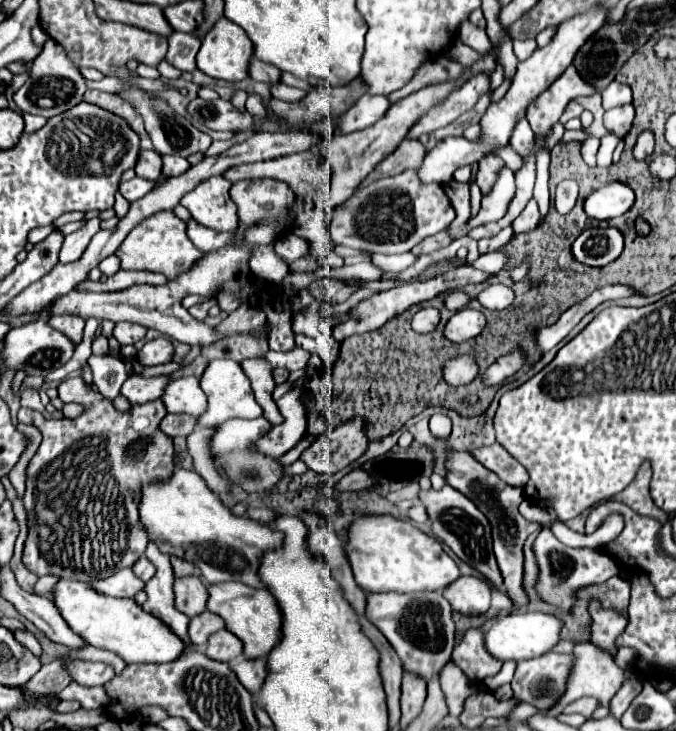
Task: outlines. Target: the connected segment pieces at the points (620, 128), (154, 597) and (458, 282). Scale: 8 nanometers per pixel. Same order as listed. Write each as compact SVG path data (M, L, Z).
M632 103L614 107L604 113L604 125L610 133L614 133L621 139L630 130L634 119L634 107Z
M148 543L144 555L154 563L156 575L144 587L148 593L148 599L142 607L148 613L162 619L166 625L170 625L170 629L176 635L180 635L182 639L188 639L190 619L174 607L174 591L172 591L174 571L170 567L170 557L166 553L160 553L160 549L156 549L156 543Z
M464 267L460 271L456 271L456 275L452 275L452 283L448 283L448 291L450 289L460 289L468 283L480 283L480 281L486 281L490 275L484 273L484 271L478 271L478 269L472 269L472 267Z

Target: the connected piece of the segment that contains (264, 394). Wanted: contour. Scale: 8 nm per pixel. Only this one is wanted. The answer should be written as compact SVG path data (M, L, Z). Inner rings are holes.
M266 357L242 359L240 365L242 365L246 377L248 377L250 383L252 383L256 403L260 403L260 407L262 407L262 411L264 411L264 417L266 417L272 425L282 423L282 415L280 415L276 403L274 403L272 397L270 397L270 393L272 393L274 387L276 387L274 377L272 377L272 365L266 361Z

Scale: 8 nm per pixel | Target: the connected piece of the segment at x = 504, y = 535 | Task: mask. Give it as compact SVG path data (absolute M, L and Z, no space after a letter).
M448 451L448 459L446 459L446 483L452 485L454 489L460 489L464 493L468 493L468 497L472 497L472 503L478 505L478 509L488 517L488 521L492 523L492 535L494 535L494 553L498 559L498 567L502 571L504 577L504 585L508 595L514 601L514 609L524 607L526 605L526 593L522 589L522 547L526 537L540 529L538 523L530 523L526 521L520 513L518 513L518 505L522 503L522 489L520 487L512 487L504 481L500 481L500 477L496 477L496 473L488 471L482 463L478 463L470 453L462 453L462 451Z

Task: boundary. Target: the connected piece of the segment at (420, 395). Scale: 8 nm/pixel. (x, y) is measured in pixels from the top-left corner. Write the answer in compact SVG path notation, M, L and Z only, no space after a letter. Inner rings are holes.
M434 297L430 301L424 301L420 305L412 305L410 309L406 309L400 317L394 317L392 321L388 321L388 325L380 327L380 329L374 329L374 331L368 331L368 333L360 333L360 351L356 351L356 347L352 349L352 343L350 347L346 349L344 353L344 367L340 365L338 369L334 367L334 397L328 401L328 403L312 403L308 405L308 425L320 429L320 433L328 433L332 427L328 425L328 419L334 419L334 427L340 427L344 425L344 421L352 419L352 417L362 417L364 419L364 431L368 433L368 439L370 441L380 441L382 437L388 437L392 433L396 433L408 419L416 417L418 413L422 413L426 407L434 407L434 405L440 405L440 407L448 407L448 409L454 409L458 415L462 417L478 417L482 415L492 397L494 397L494 389L486 389L482 385L482 377L478 375L470 385L464 385L464 387L454 387L454 385L448 385L442 377L442 369L444 369L444 363L456 355L462 355L462 353L450 353L450 341L442 335L444 331L444 325L446 321L450 319L450 311L444 307L444 297ZM426 305L432 305L440 311L442 319L440 319L440 325L430 331L430 333L416 333L412 327L410 327L410 319L412 315L418 311L418 307L426 307ZM470 393L476 393L480 397L478 405L474 407L466 407L460 403L460 399L464 395L470 395Z

